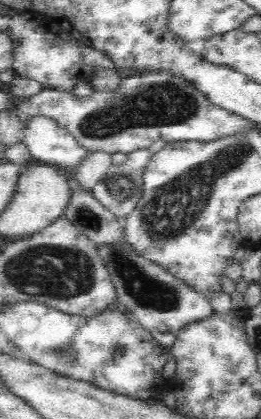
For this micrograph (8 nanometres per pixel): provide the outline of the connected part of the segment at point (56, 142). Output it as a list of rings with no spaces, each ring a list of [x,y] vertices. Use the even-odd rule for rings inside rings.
[[[37,114],[22,122],[21,144],[33,157],[33,163],[57,166],[60,169],[74,169],[86,150],[76,139],[51,118]]]

